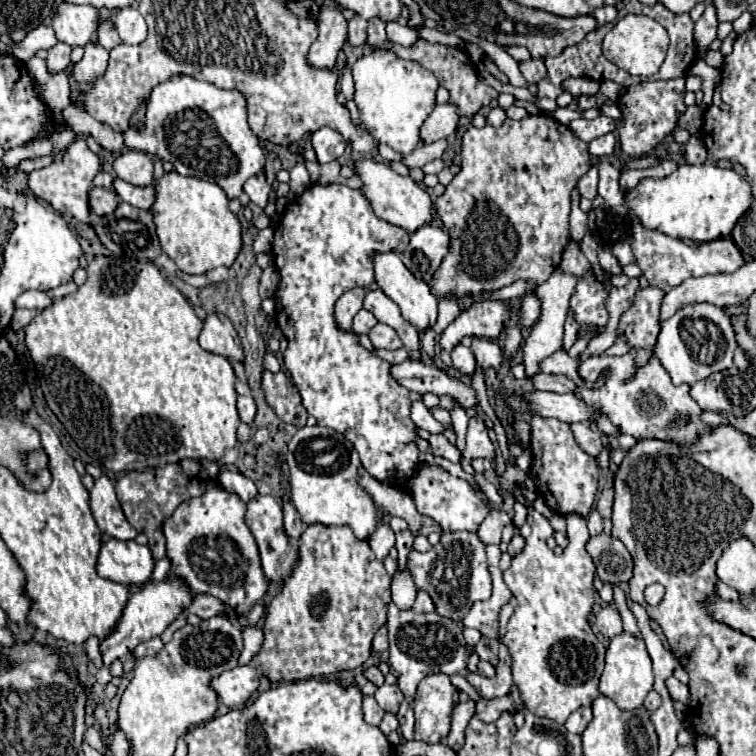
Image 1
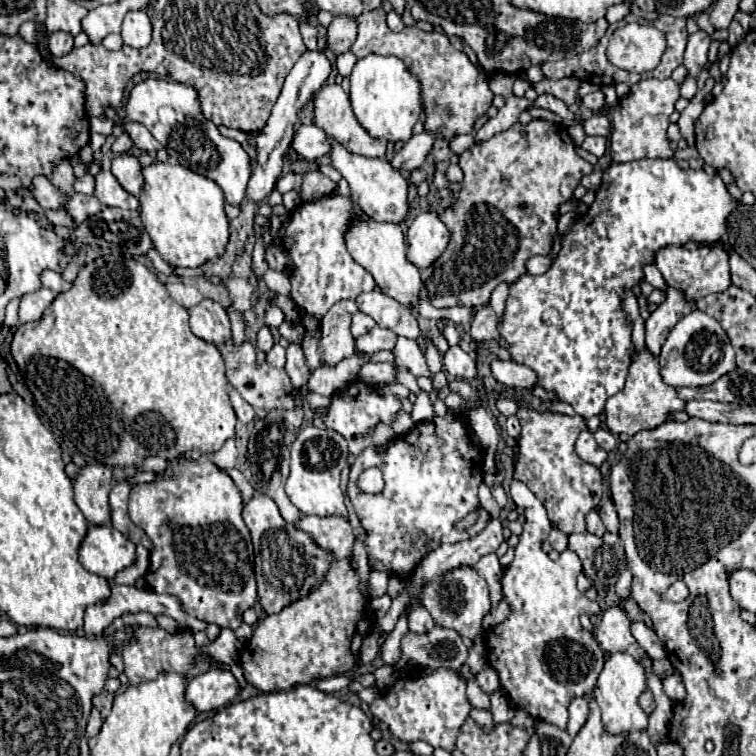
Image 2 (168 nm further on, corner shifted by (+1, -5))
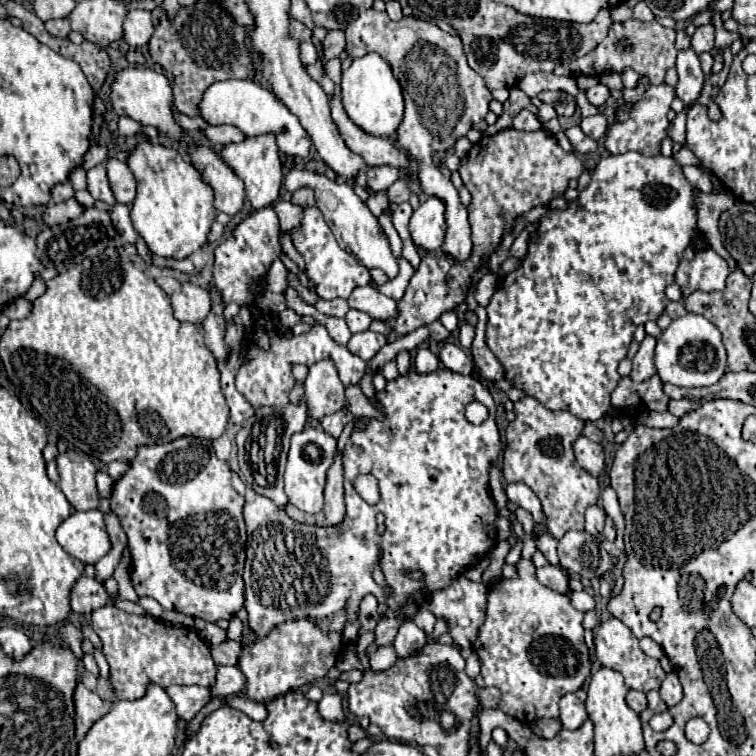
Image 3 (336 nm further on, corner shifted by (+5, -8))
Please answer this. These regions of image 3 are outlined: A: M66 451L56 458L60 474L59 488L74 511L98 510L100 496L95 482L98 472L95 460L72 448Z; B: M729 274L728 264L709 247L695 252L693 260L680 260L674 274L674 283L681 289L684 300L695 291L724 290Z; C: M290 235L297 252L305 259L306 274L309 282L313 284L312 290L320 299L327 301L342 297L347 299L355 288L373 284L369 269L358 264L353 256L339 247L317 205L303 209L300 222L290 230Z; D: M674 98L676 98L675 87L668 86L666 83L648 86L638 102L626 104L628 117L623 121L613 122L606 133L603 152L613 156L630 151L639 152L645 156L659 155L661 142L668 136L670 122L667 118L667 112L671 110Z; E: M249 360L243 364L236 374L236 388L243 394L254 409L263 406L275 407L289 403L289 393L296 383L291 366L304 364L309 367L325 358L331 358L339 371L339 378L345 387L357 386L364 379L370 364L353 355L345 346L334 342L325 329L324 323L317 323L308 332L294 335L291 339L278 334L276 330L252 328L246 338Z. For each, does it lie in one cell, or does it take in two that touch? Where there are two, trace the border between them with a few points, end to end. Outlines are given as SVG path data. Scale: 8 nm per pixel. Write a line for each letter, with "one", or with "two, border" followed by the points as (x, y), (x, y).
A: one
B: one
C: one
D: one
E: one

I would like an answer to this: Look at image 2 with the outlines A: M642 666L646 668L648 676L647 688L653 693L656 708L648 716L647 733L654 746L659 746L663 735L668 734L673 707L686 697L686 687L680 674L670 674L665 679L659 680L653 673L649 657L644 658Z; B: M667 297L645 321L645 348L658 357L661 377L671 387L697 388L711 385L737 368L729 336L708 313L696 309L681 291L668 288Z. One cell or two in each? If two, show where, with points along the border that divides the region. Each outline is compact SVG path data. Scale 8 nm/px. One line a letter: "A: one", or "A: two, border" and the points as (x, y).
A: two, border (662, 680), (662, 690), (676, 703)
B: two, border (695, 308), (687, 312), (670, 329), (660, 347), (658, 356)

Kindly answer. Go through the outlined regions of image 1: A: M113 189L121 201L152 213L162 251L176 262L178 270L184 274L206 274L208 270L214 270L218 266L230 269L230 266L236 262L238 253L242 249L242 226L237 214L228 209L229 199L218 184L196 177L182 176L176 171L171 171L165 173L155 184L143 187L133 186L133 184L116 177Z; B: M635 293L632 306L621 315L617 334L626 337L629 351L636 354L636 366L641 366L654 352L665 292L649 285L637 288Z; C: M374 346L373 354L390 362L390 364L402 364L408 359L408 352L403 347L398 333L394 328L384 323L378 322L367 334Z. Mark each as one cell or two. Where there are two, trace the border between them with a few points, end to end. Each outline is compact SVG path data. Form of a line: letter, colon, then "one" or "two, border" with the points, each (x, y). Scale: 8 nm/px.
A: two, border (155, 184), (154, 201), (149, 211)
B: one
C: two, border (402, 347), (396, 349), (375, 349)

